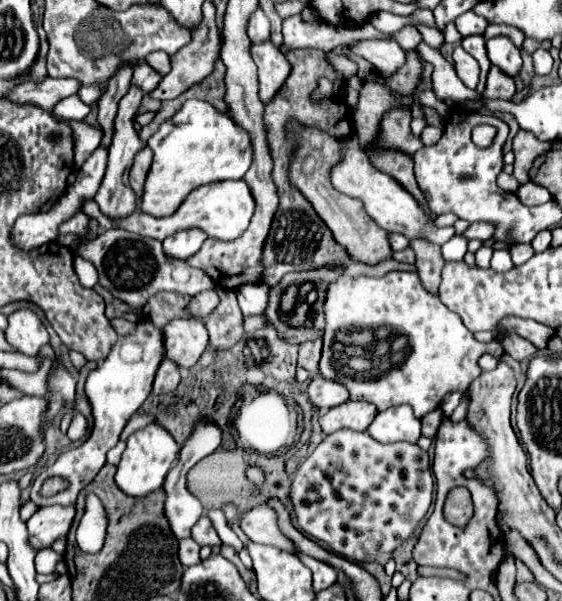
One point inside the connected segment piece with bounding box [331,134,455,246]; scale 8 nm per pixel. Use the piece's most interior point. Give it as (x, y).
(392, 207)

